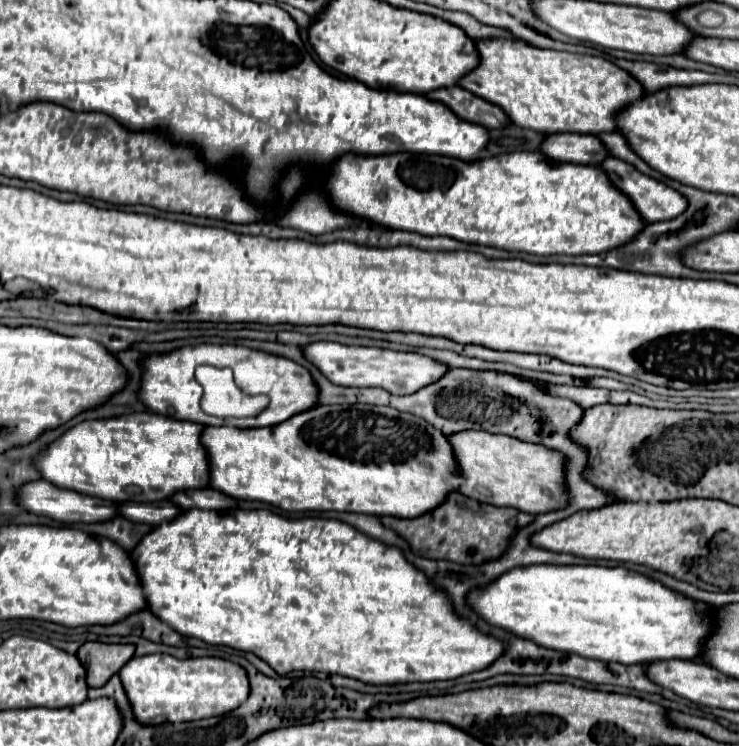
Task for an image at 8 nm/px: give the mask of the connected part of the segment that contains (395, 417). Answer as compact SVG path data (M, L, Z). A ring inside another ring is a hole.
M362 403L320 405L316 409L290 417L288 421L274 425L274 427L262 427L262 429L236 429L230 425L206 427L202 435L202 443L210 459L210 487L212 489L218 489L230 497L244 499L244 501L270 503L284 511L340 511L340 513L362 513L362 515L376 515L376 517L390 515L390 517L400 517L400 519L412 519L412 517L418 517L420 513L432 513L432 509L438 509L440 505L444 505L450 493L454 493L462 485L460 469L456 467L456 457L452 455L452 445L448 445L448 437L434 425L428 425L428 421L424 421L422 417L416 417L412 413L402 413L392 407L376 407L376 405L362 405Z

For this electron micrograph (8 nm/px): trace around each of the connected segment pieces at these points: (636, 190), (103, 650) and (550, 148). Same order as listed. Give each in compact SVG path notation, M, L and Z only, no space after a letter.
M608 157L608 161L602 161L600 167L604 169L604 173L608 173L608 177L612 177L612 185L616 185L616 189L624 189L624 193L628 193L628 197L632 197L632 205L636 205L636 211L640 213L640 217L644 217L644 223L668 221L668 219L678 217L686 209L686 201L678 191L674 191L672 187L668 187L652 177L642 175L640 171L636 171L632 165L628 165L622 159Z
M90 641L78 649L76 657L86 667L88 687L102 687L134 657L134 645L106 645Z
M578 133L546 135L540 143L540 151L554 161L574 161L582 165L598 165L604 157L608 157L598 137L580 137Z

